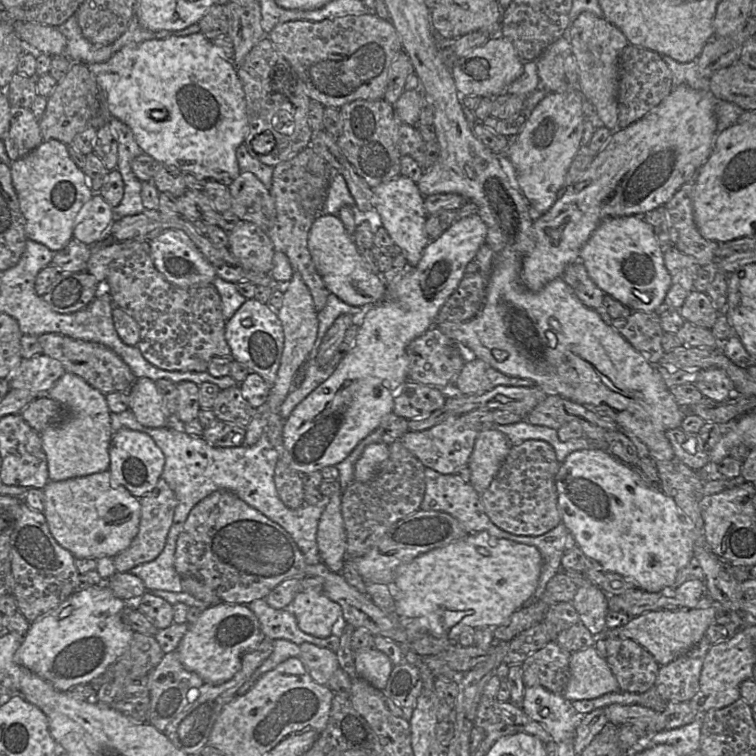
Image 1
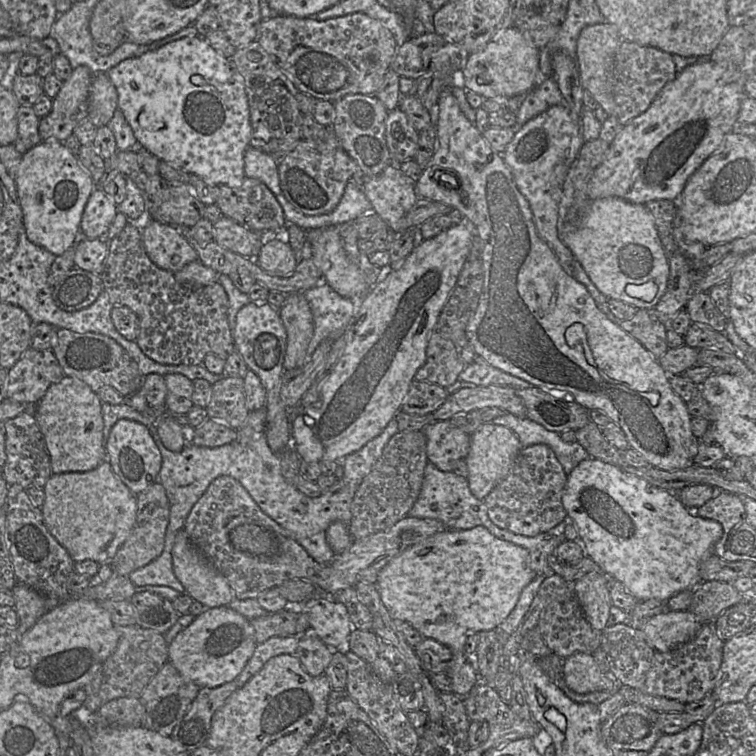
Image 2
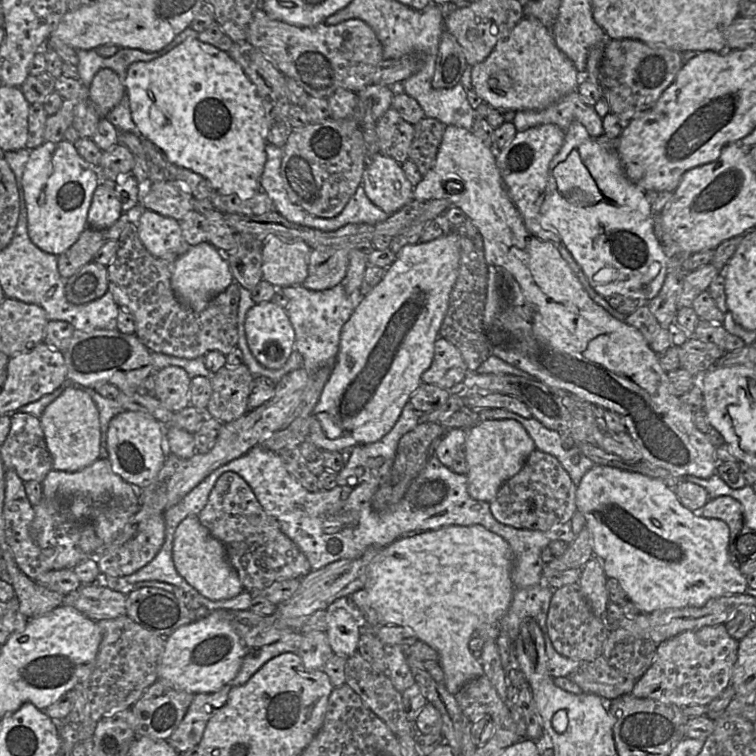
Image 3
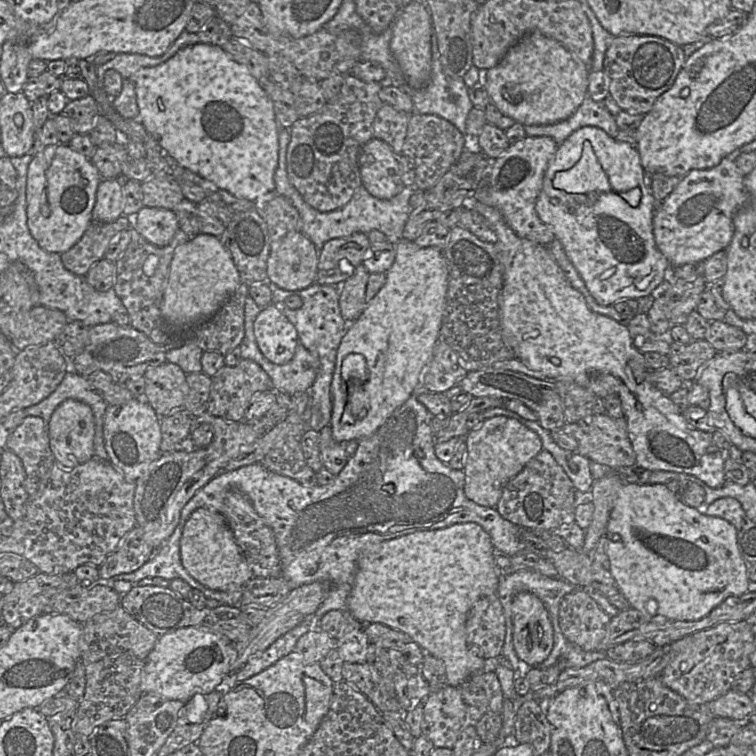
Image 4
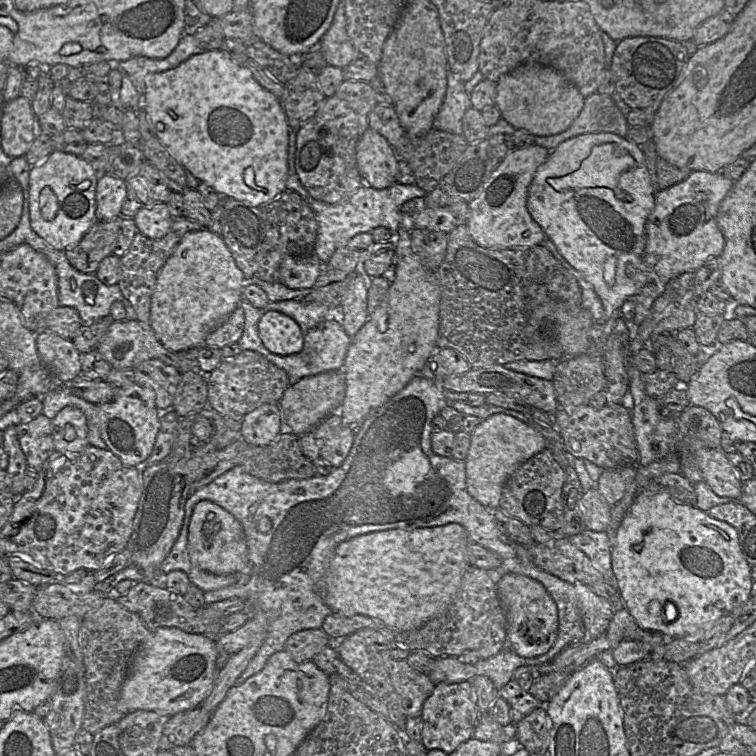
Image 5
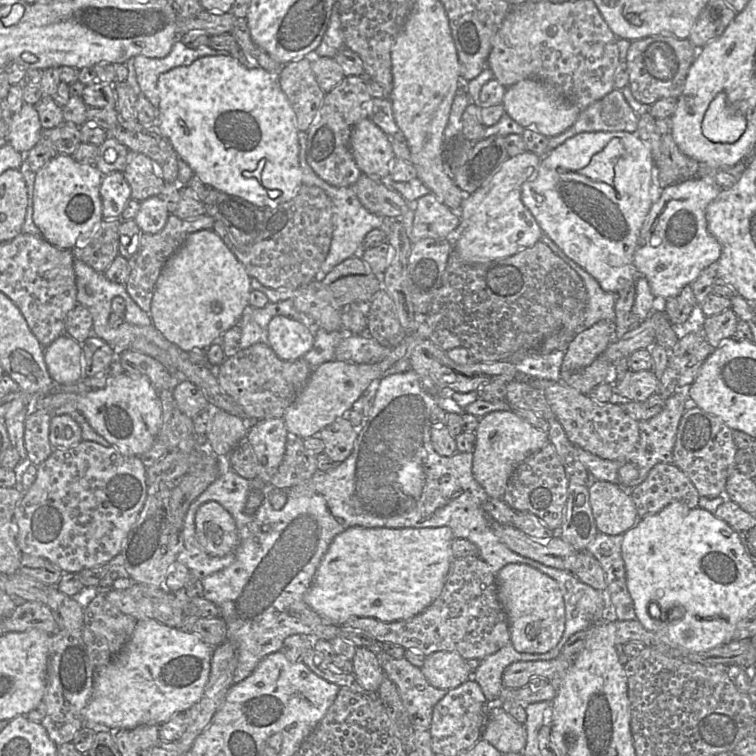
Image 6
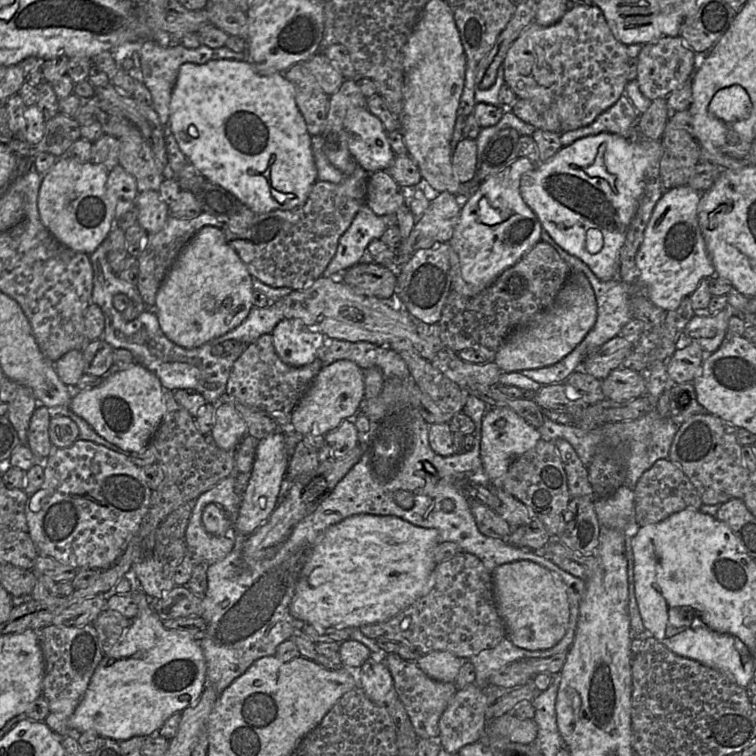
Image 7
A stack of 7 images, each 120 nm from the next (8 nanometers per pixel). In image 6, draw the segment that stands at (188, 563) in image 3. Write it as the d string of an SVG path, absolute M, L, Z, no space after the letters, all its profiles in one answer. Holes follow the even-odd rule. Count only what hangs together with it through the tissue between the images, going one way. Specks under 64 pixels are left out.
M218 502L203 503L195 514L196 538L203 550L215 557L235 552L239 544L232 515Z

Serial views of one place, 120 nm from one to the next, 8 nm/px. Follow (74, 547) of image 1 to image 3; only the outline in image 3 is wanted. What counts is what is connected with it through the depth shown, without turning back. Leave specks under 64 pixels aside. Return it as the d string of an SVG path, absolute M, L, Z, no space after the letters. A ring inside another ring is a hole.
M99 458L93 464L74 472L51 469L42 481L42 488L45 498L61 499L62 507L70 520L72 520L72 518L69 515L69 511L71 510L73 499L77 501L88 501L88 507L90 509L89 521L87 522L93 525L97 537L102 541L103 547L109 546L115 540L139 509L138 491L140 491L141 488L133 487L116 474L112 469L109 458Z

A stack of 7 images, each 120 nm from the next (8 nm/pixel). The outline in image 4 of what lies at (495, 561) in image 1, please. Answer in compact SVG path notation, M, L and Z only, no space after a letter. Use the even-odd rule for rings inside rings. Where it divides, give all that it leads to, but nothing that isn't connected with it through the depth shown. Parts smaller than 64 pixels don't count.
M474 522L416 531L380 542L366 551L358 562L348 611L362 624L381 623L407 634L427 654L444 662L447 684L460 687L466 679L481 673L485 664L484 658L469 652L466 620L469 610L480 597L497 592L500 576L494 550L489 534Z

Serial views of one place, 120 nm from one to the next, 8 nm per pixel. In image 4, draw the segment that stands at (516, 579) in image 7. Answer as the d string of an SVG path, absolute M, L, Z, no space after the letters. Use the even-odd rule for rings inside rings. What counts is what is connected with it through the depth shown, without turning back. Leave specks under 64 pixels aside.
M520 592L512 602L513 645L519 659L531 667L540 665L553 648L553 625L543 602L533 593Z

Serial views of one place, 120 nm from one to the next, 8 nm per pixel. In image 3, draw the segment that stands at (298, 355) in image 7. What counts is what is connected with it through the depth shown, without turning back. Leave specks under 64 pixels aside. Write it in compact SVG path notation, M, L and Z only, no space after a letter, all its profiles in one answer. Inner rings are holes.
M273 301L255 304L245 318L245 333L248 347L254 358L265 368L282 368L294 350L295 331L286 311Z

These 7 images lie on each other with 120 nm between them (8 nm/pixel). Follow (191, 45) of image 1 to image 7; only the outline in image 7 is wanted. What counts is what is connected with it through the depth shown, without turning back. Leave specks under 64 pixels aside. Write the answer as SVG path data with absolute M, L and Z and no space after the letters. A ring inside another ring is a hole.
M218 59L205 64L182 64L171 93L169 130L187 162L206 180L235 195L254 213L264 214L302 206L317 181L311 135L296 104L294 86L285 78L284 72L260 74L249 60ZM249 169L256 173L249 174ZM267 170L269 180L262 175ZM272 188L285 194L294 194L295 197L280 204L272 197Z

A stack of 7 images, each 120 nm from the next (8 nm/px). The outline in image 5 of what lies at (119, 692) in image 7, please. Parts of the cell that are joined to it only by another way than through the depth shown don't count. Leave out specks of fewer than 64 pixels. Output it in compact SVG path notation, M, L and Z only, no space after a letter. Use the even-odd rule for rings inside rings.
M158 627L135 652L127 677L122 685L117 709L124 714L135 710L151 710L168 717L194 709L211 694L215 684L217 648L216 638L189 633L177 627Z

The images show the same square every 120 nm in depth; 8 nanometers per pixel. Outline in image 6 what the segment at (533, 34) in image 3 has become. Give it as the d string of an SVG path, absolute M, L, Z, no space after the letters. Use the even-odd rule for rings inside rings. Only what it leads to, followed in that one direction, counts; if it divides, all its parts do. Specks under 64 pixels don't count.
M525 79L508 87L502 102L505 112L524 128L536 130L553 138L569 129L581 110L571 103L554 85L537 79Z

